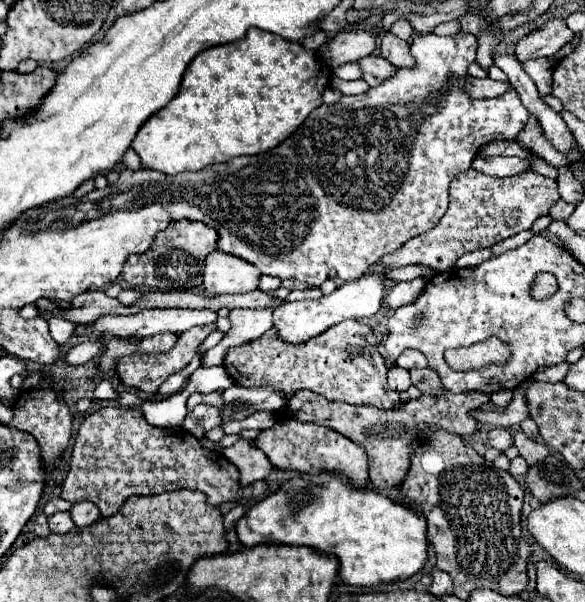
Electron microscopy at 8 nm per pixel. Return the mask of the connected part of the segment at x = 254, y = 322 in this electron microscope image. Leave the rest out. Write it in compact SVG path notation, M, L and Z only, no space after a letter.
M269 309L231 310L229 312L229 322L231 322L229 332L225 332L225 338L217 346L213 346L211 350L207 350L203 354L201 366L219 366L219 364L223 364L225 352L231 346L247 344L247 342L259 338L261 334L265 334L273 326L271 314L273 312Z

